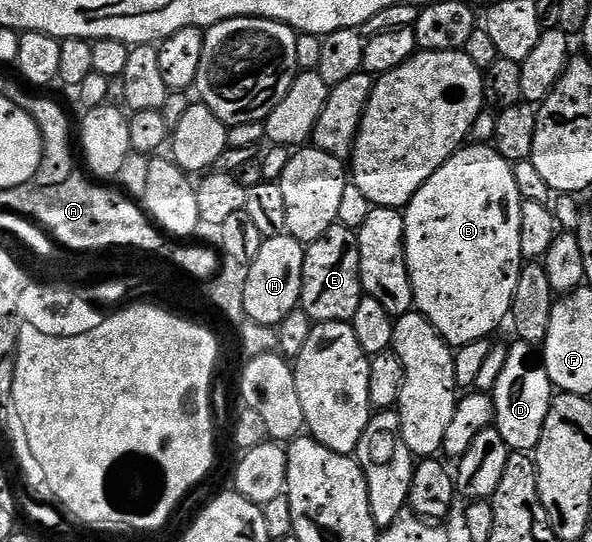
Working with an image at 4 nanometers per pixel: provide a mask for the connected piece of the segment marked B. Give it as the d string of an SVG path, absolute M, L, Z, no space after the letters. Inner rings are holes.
M468 143L466 146L454 152L449 159L440 166L413 194L403 212L405 222L405 254L407 255L407 269L411 279L411 289L415 299L415 308L428 322L443 335L443 339L452 346L462 346L469 342L488 339L491 331L499 323L508 319L511 303L514 302L514 291L517 290L519 272L522 271L525 261L523 258L523 243L521 242L521 218L523 217L523 196L517 190L517 178L512 161L507 160L490 143Z

